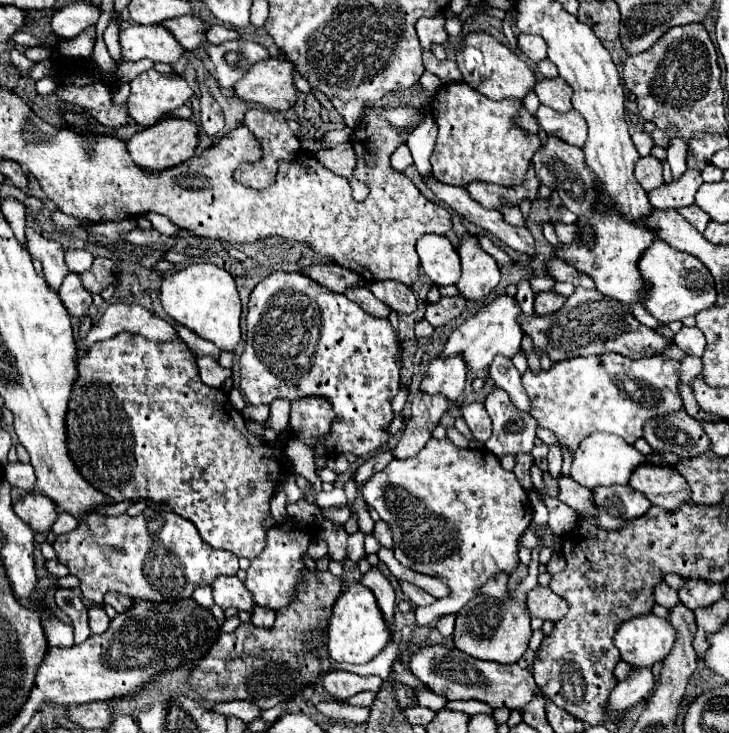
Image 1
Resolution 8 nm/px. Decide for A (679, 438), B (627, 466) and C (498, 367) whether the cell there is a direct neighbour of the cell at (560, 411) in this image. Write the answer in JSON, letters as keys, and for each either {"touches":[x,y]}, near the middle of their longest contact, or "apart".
{"A":{"touches":[658,415]},"B":{"touches":[604,431]},"C":{"touches":[526,393]}}

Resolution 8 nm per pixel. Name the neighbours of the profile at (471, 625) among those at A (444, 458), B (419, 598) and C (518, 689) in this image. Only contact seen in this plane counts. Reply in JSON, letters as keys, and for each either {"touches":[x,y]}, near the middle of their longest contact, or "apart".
{"A":{"touches":[467,602]},"B":"apart","C":{"touches":[481,659]}}

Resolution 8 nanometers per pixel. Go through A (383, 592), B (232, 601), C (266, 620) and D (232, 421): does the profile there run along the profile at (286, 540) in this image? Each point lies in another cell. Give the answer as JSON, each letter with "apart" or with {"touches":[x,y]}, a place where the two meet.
{"A":"apart","B":{"touches":[249,592]},"C":{"touches":[265,606]},"D":{"touches":[264,546]}}

